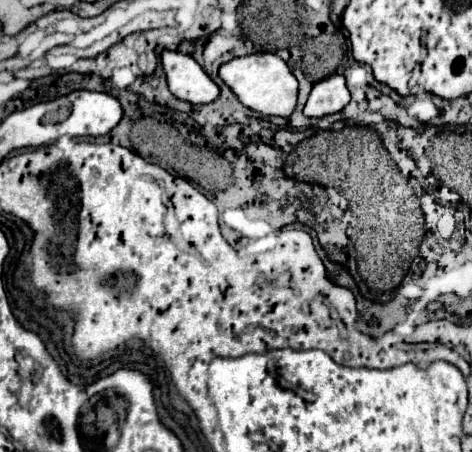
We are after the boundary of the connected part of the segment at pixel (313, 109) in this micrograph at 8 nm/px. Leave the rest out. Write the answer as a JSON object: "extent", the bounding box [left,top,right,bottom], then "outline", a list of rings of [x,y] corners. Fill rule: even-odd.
{"extent":[304,75,350,119],"outline":[[[332,75],[328,79],[318,81],[312,87],[306,107],[304,107],[304,115],[320,119],[320,117],[342,111],[348,105],[348,101],[350,101],[350,91],[344,83],[344,77]]]}

